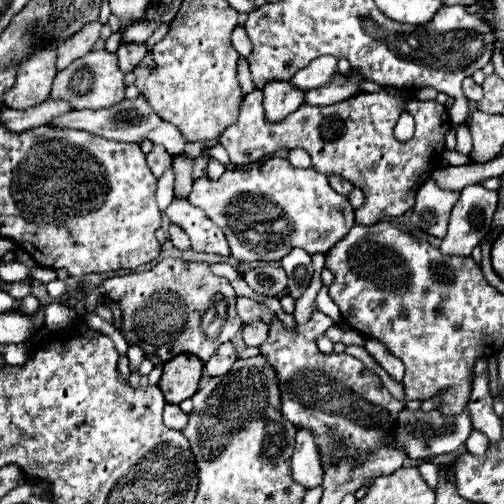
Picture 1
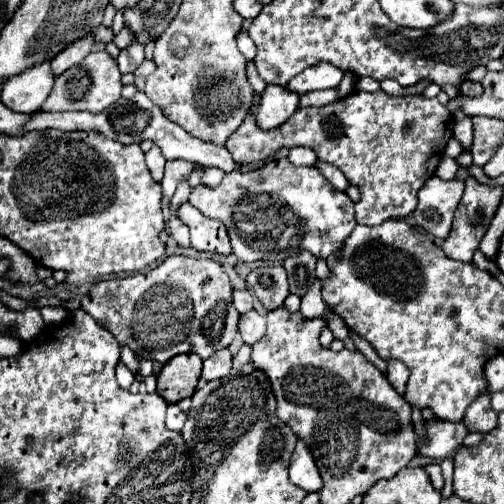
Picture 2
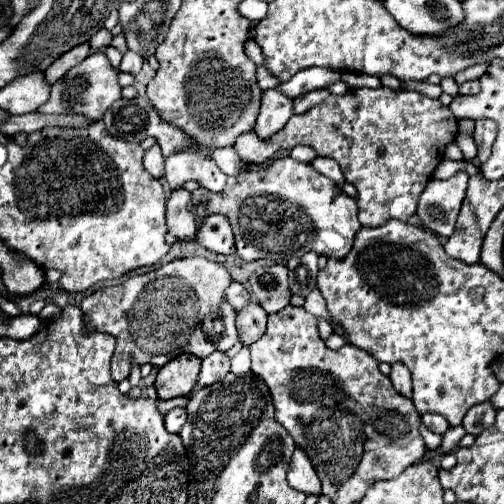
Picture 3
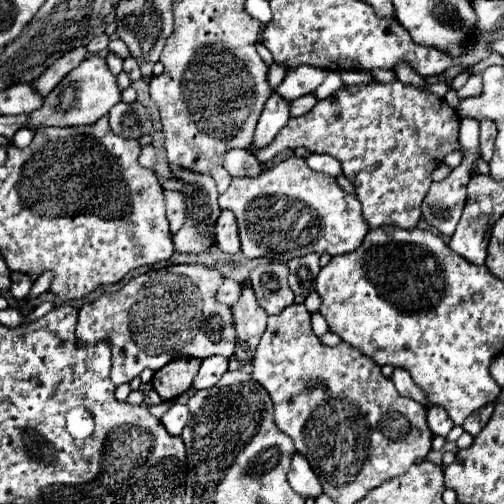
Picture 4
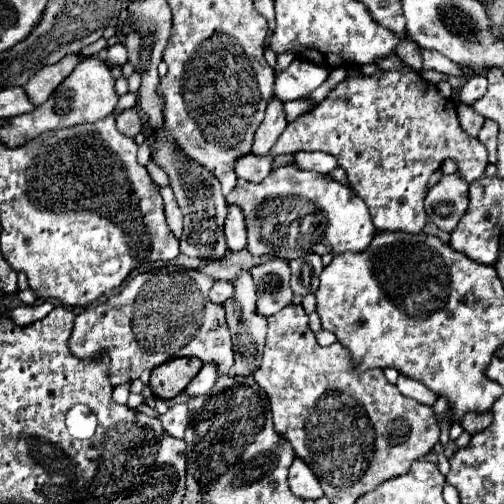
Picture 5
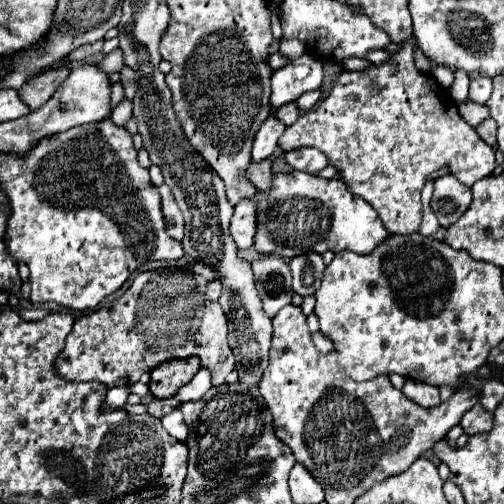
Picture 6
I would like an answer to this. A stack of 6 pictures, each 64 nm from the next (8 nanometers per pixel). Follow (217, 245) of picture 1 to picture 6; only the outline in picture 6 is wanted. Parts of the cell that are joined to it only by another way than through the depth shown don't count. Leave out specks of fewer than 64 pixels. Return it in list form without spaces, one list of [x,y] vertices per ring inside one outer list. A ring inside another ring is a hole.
[[[240,200],[240,204],[234,206],[232,216],[232,240],[236,240],[236,248],[244,250],[254,244],[254,232],[256,232],[256,202],[254,200]]]

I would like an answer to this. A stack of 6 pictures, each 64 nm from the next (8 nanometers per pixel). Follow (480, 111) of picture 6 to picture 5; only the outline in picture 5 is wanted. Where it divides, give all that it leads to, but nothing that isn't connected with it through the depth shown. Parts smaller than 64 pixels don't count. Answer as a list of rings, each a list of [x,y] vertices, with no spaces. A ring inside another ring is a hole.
[[[458,104],[458,118],[460,118],[462,128],[468,132],[468,136],[476,138],[480,128],[482,128],[482,124],[484,124],[484,116],[476,114],[472,108],[468,108],[464,104]]]

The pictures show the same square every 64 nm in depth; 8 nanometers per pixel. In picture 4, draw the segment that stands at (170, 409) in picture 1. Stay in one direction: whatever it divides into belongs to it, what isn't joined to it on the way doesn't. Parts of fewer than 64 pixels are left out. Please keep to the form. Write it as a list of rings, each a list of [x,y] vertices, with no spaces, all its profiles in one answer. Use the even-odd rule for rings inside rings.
[[[174,404],[164,416],[162,416],[162,424],[166,426],[166,430],[172,436],[180,436],[182,428],[188,424],[188,406],[186,404]]]

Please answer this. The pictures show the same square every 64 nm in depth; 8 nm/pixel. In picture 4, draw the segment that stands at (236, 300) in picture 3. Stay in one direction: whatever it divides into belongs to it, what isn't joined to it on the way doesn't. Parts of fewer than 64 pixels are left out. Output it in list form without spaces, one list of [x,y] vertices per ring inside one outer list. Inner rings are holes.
[[[226,280],[220,288],[218,288],[218,294],[216,294],[216,300],[222,302],[222,304],[236,304],[236,300],[240,298],[240,284],[234,282],[234,280]]]

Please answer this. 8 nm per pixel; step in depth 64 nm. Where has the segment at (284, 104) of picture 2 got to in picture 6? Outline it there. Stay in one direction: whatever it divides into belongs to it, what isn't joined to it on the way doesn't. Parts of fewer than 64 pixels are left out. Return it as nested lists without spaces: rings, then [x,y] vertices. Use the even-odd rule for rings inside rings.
[[[274,108],[268,116],[268,120],[264,120],[264,124],[260,126],[260,130],[256,132],[254,138],[254,148],[252,148],[252,160],[264,160],[268,158],[276,146],[278,146],[278,138],[284,134],[286,126],[280,124],[280,120],[276,120]]]

